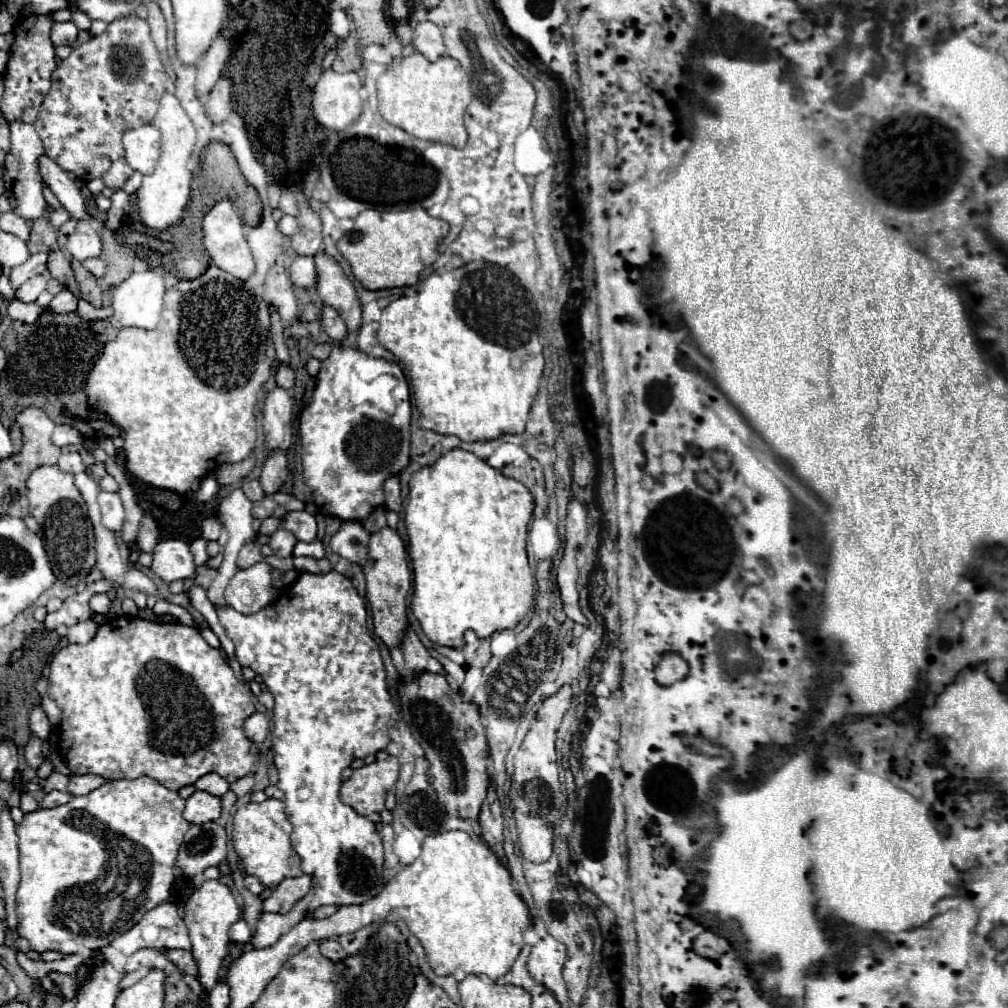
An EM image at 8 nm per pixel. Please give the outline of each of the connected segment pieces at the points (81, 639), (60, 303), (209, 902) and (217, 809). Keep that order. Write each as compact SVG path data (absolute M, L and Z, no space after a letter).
M90 618L90 620L84 620L84 622L78 622L78 624L70 626L70 628L68 628L68 636L66 636L66 638L68 638L68 642L86 644L86 642L90 642L90 640L94 638L96 630L98 630L98 624Z
M62 290L60 294L56 294L48 306L48 310L52 312L76 312L78 310L78 298L70 292L70 290Z
M206 880L202 886L194 890L194 894L186 902L186 916L184 924L190 930L190 940L192 940L192 954L198 962L198 980L202 982L204 990L212 990L218 982L218 970L220 964L228 952L228 930L230 926L240 920L240 906L236 904L230 888L222 884L220 880Z
M196 790L188 800L184 808L184 818L190 824L204 824L210 820L218 820L222 812L222 802L218 796L212 796L208 792Z

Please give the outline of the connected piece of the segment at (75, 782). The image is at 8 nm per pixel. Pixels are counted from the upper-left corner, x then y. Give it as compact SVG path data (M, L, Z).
M86 774L86 776L70 776L68 782L68 792L72 796L84 796L90 794L92 790L100 788L106 780L102 776L94 776L94 774Z

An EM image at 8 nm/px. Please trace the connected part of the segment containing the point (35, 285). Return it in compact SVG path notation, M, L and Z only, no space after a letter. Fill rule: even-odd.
M34 276L34 278L30 278L26 284L22 284L22 288L16 290L16 300L22 300L24 304L36 302L40 292L46 290L46 282L48 282L48 276Z

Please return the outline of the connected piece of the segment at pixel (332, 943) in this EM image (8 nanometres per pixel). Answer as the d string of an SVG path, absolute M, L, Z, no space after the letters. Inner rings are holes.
M322 940L320 952L322 952L322 956L326 956L332 962L340 962L346 958L346 952L342 950L342 946L336 940Z

